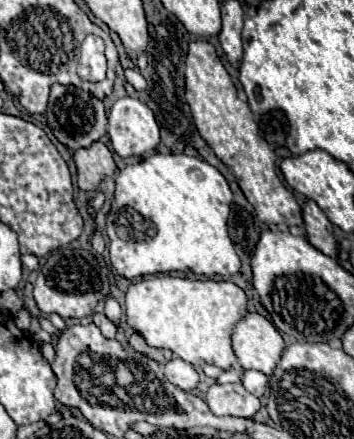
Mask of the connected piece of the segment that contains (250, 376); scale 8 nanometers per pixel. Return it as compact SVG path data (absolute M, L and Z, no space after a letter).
M247 370L247 372L243 374L241 384L245 386L247 392L251 392L253 396L259 398L259 396L265 394L265 388L267 388L267 376L265 376L263 372L259 372L259 370Z

